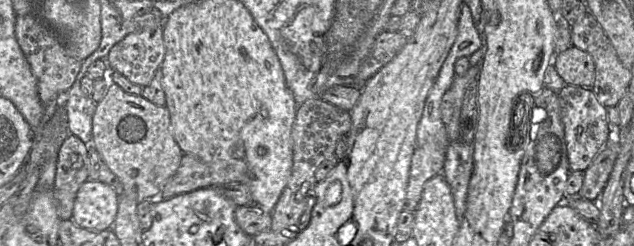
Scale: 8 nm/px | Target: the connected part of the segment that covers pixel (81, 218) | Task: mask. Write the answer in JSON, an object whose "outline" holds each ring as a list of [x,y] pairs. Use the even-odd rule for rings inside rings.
{"outline":[[[87,180],[79,188],[72,212],[73,222],[84,229],[112,229],[117,216],[119,195],[108,184]]]}

